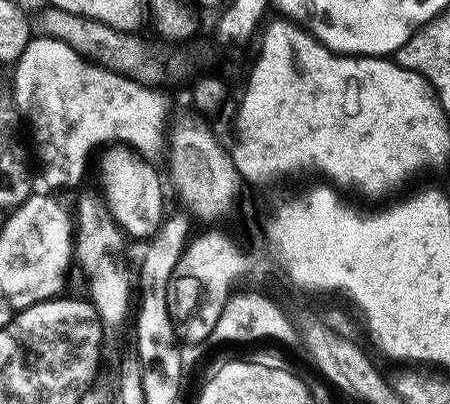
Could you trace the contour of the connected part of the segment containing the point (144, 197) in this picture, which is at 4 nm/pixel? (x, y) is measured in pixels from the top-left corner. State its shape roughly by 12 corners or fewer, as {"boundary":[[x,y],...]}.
{"boundary":[[112,147],[103,194],[129,238],[166,220],[157,166]]}

